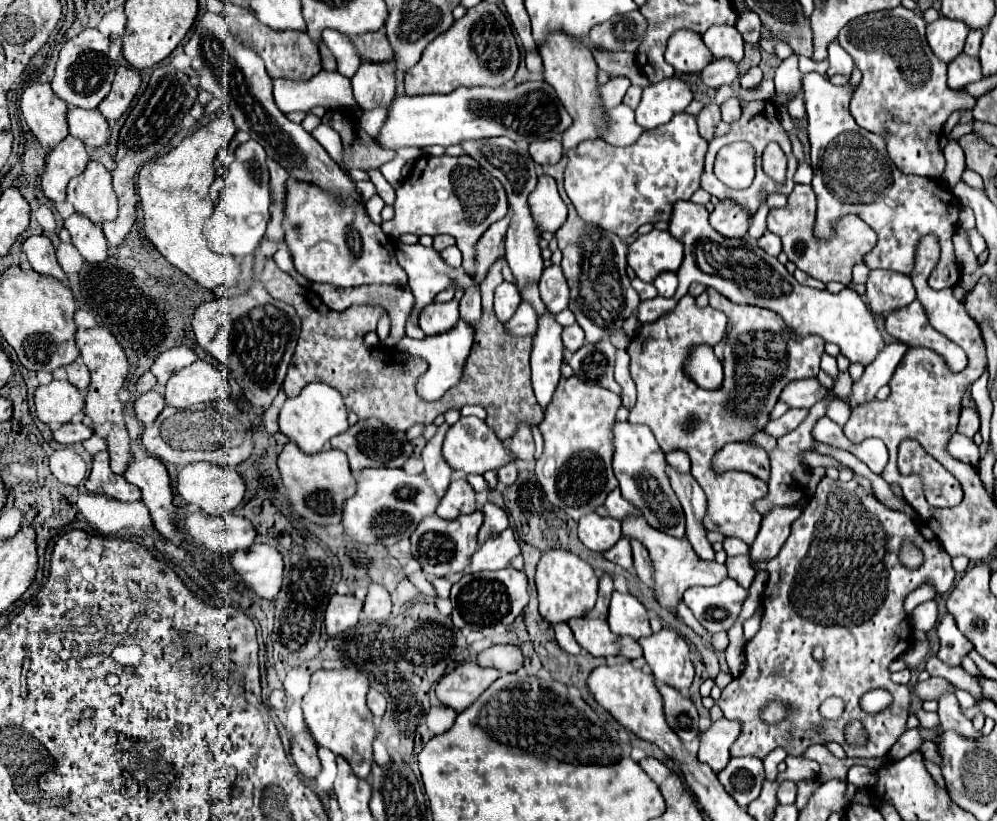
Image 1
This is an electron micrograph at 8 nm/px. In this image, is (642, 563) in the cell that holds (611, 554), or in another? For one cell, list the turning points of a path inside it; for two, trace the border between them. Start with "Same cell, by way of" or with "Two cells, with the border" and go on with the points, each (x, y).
Two cells, with the border (630, 540), (634, 557), (634, 568), (632, 572)

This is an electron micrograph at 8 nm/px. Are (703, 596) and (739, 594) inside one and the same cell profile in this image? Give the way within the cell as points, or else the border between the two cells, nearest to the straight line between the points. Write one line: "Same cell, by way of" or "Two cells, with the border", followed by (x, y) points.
Same cell, by way of (721, 600)

